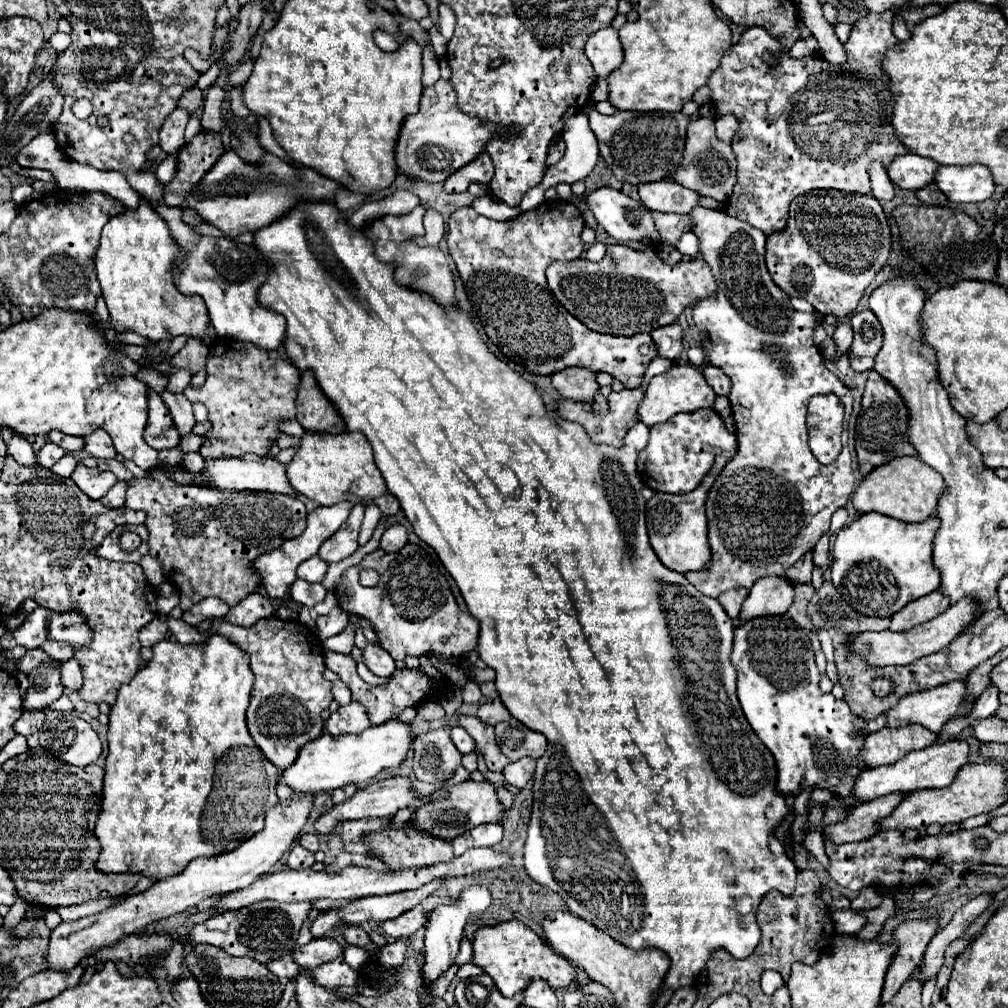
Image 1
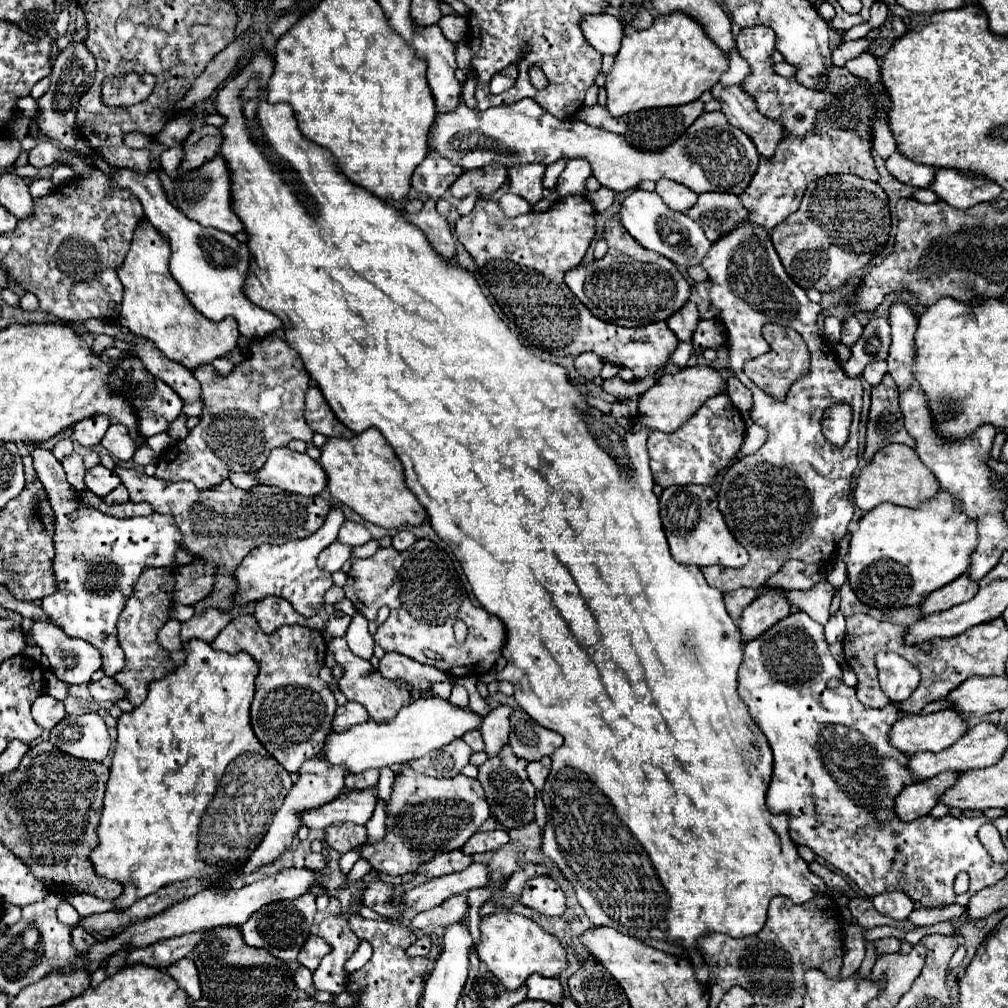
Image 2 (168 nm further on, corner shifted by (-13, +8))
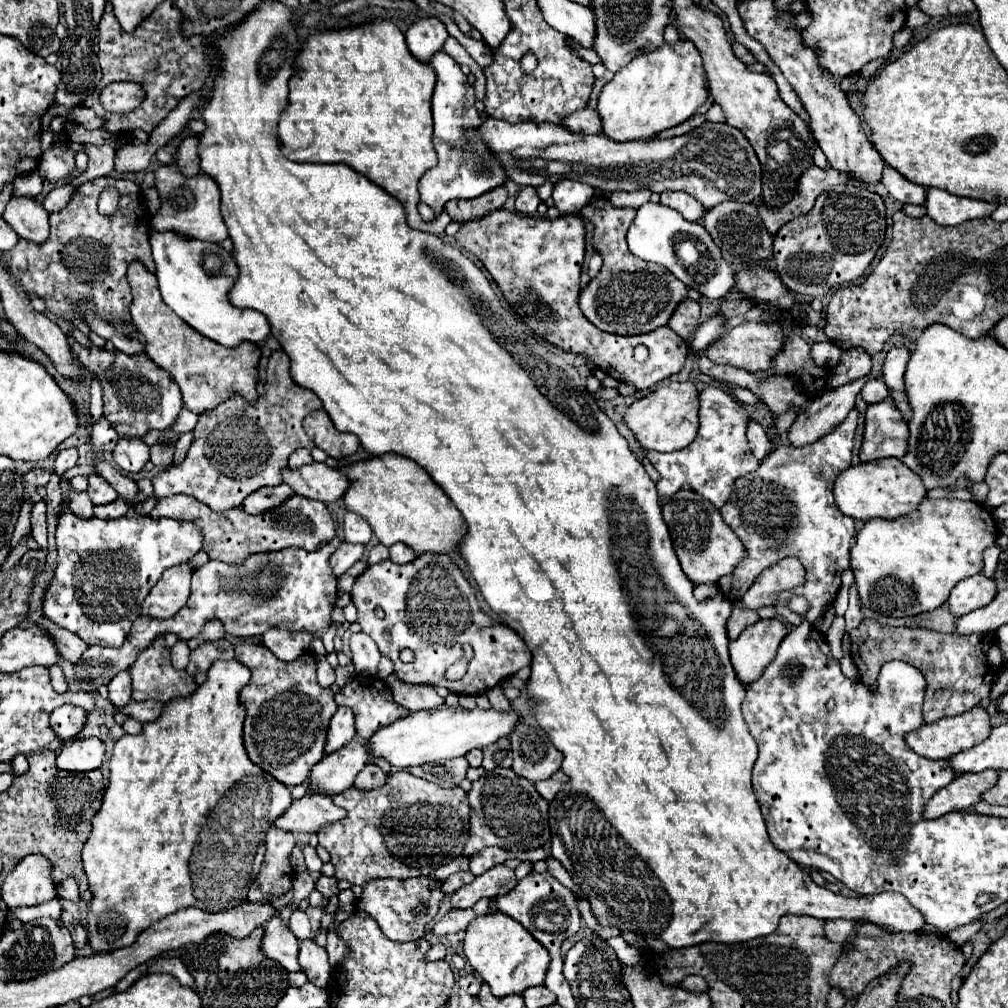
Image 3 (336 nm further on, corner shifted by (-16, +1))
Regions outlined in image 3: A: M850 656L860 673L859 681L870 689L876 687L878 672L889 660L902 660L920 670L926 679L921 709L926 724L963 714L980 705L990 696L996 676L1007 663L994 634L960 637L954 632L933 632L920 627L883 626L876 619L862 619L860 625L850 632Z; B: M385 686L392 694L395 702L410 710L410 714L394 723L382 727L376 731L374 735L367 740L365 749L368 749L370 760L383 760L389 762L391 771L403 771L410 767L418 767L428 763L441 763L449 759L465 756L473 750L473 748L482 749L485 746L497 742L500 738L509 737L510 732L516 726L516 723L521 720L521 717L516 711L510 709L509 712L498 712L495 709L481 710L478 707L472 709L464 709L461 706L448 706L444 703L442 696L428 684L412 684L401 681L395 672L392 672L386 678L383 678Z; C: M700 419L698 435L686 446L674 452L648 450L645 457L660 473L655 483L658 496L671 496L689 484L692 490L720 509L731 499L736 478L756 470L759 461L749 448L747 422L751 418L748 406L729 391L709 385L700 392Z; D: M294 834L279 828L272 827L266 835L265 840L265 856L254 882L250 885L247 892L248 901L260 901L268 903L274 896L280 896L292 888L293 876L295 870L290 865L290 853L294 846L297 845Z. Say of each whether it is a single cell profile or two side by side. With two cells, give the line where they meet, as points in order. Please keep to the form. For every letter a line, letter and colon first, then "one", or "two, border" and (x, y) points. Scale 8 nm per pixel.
A: one
B: two, border (444, 704), (426, 709), (417, 709), (411, 713)
C: one
D: one

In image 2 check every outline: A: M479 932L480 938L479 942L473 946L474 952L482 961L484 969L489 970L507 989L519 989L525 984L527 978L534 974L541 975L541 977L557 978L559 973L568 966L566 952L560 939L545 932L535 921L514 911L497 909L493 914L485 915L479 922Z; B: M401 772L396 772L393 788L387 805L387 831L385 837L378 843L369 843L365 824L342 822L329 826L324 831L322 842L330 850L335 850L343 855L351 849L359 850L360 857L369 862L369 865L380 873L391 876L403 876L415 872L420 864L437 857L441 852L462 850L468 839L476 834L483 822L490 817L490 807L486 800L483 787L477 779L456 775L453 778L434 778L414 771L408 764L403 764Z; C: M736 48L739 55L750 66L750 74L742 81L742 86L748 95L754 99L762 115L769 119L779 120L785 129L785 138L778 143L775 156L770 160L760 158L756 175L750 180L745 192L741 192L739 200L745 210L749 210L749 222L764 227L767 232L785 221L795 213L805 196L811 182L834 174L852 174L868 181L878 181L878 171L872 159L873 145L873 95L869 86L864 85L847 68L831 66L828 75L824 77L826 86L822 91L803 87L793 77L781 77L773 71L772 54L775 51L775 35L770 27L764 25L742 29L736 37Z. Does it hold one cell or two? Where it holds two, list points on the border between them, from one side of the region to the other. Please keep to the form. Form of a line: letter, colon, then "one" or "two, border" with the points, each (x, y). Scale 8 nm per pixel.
A: one
B: one
C: one

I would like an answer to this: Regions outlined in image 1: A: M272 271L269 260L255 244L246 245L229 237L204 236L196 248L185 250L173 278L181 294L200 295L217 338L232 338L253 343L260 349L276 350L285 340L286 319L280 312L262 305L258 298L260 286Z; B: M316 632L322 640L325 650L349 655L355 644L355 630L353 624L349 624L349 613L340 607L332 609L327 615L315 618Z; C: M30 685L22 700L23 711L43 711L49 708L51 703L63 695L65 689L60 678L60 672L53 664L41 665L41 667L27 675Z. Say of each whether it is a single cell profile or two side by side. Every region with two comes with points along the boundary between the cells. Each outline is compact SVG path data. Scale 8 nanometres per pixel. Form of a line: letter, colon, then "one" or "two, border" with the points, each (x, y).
A: one
B: two, border (349, 624), (338, 634), (333, 634), (322, 640)
C: one

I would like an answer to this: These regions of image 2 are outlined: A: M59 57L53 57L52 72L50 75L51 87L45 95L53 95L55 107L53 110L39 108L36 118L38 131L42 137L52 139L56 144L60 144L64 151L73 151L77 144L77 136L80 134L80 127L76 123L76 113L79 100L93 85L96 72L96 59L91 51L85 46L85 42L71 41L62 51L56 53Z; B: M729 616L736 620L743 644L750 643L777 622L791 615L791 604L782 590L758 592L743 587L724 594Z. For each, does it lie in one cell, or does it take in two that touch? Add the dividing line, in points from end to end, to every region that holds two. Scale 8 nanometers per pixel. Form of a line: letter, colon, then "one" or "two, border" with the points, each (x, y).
A: one
B: two, border (759, 593), (742, 611), (737, 621)

